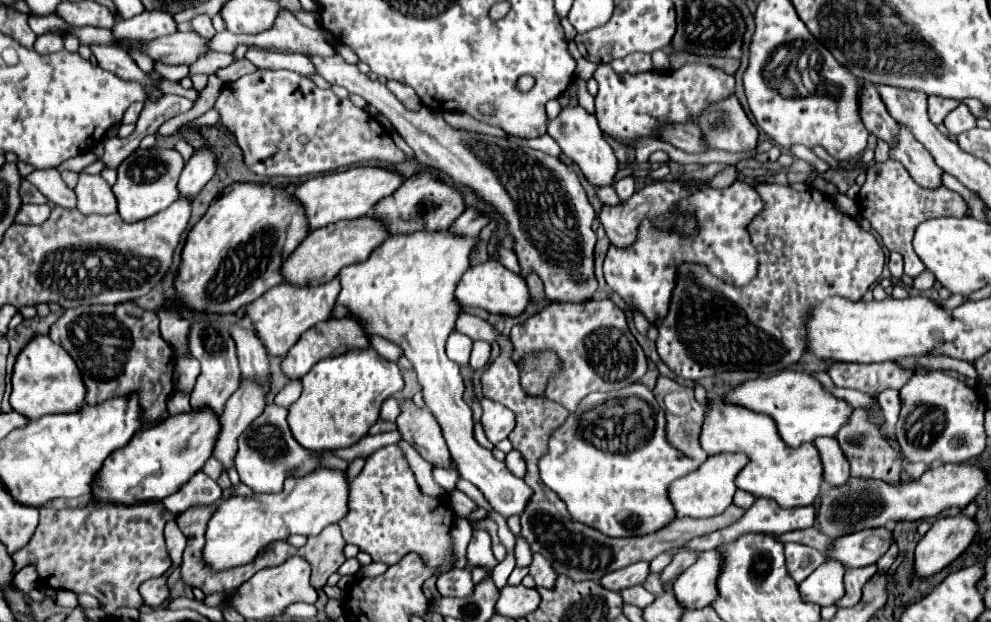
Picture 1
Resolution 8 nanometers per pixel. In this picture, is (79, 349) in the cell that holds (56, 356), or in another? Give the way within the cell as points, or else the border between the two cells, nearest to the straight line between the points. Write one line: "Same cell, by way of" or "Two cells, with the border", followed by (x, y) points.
Two cells, with the border (47, 334), (54, 343), (61, 345), (76, 362), (86, 386), (85, 404)

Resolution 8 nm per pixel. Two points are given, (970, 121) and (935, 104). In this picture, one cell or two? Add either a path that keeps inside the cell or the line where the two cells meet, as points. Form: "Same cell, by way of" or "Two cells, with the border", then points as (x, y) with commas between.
Two cells, with the border (944, 122), (944, 119), (954, 109), (956, 109), (958, 105), (960, 105), (960, 102)

